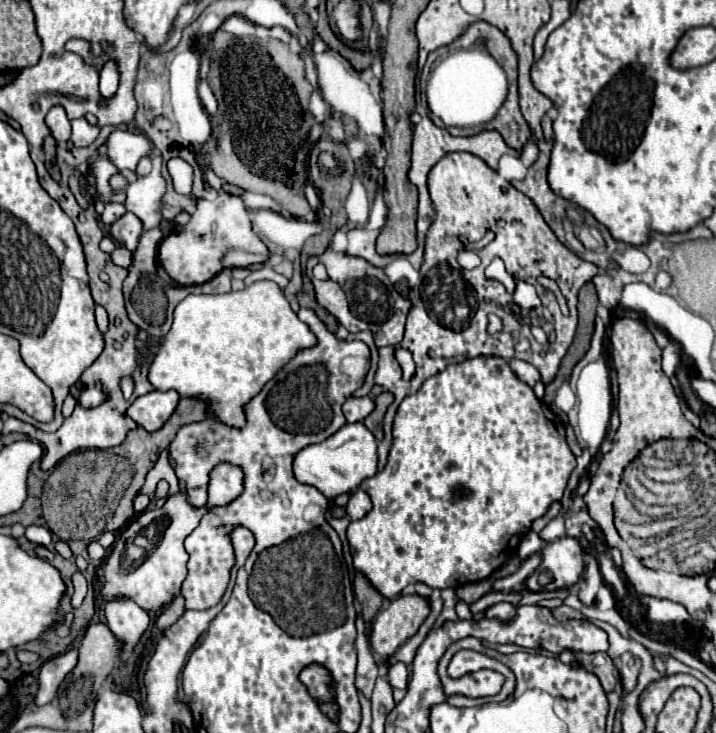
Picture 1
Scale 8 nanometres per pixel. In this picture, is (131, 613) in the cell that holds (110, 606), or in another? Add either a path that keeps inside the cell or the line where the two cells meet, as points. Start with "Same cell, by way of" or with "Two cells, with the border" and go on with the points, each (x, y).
Same cell, by way of (121, 606)

